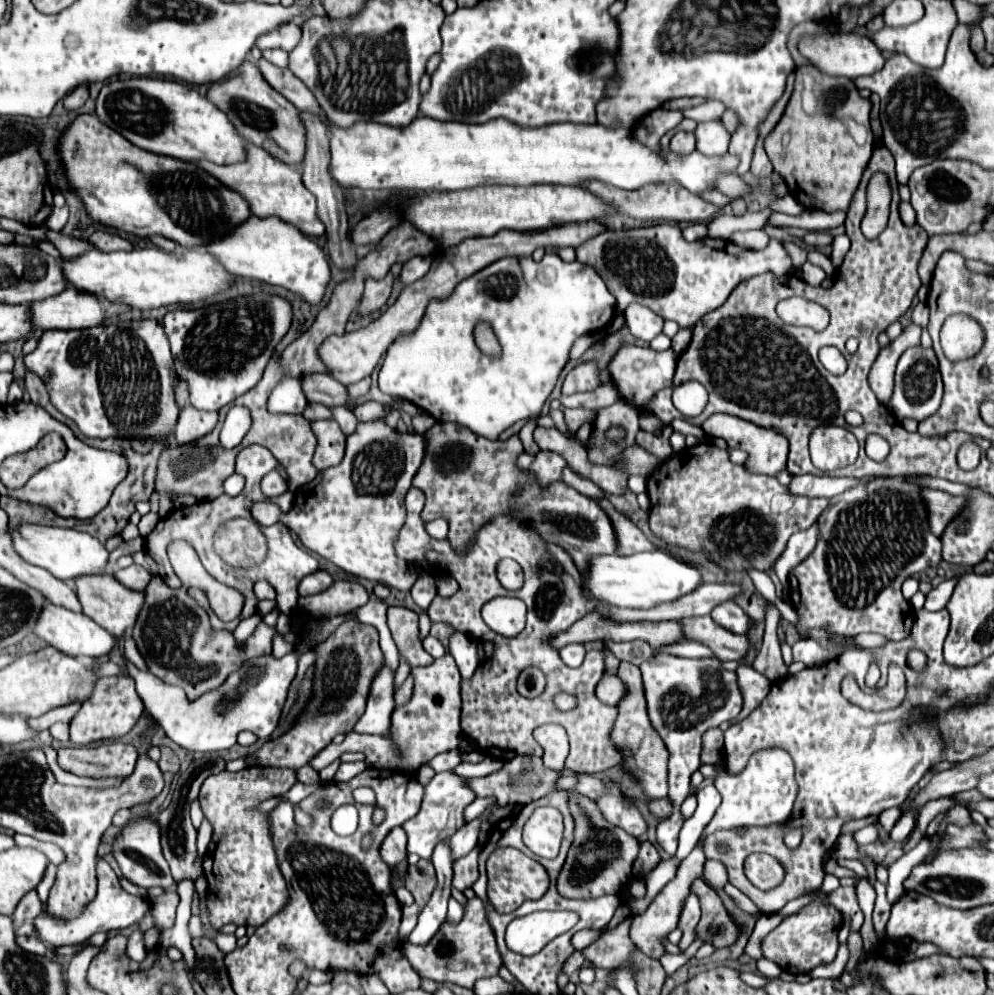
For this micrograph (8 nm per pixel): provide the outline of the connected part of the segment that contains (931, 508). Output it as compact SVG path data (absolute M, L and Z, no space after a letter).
M922 489L922 501L928 509L930 531L936 537L942 535L942 529L946 529L946 525L950 523L950 517L954 517L954 513L960 513L962 507L966 505L966 499L962 497L954 497L950 493L930 491L930 489Z

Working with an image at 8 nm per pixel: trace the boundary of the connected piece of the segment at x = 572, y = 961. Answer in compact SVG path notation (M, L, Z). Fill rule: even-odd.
M574 951L568 959L566 959L566 963L564 963L564 973L566 975L572 975L574 971L580 971L582 969L582 965L584 965L584 955L582 955L582 951Z

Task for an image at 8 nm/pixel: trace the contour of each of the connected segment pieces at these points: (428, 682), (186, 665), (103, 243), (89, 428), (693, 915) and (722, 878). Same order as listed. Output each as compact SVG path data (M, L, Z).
M446 653L440 659L434 659L432 665L414 667L410 671L414 679L412 697L408 703L396 707L390 717L390 735L358 735L350 731L342 745L330 743L320 753L310 759L310 767L320 771L338 759L344 751L360 751L366 755L364 763L376 769L418 769L438 753L458 747L462 741L461 721L461 675L454 659Z
M154 575L144 589L144 605L134 625L134 641L148 663L148 671L168 685L182 687L188 701L194 701L200 695L222 687L228 675L240 669L244 661L270 655L276 632L275 627L261 621L240 649L240 643L232 637L232 633L210 629L206 611L186 593L186 587L172 589Z
M96 231L88 237L88 241L98 249L98 251L130 251L132 243L128 239L122 239L120 235L106 233L106 231Z
M156 319L118 321L118 323L96 325L96 327L88 327L88 329L72 329L72 331L44 331L44 335L38 341L36 351L26 355L24 363L26 363L26 369L34 371L40 379L44 379L54 407L60 413L64 413L68 419L72 419L78 425L78 429L88 437L100 437L100 439L106 439L110 435L112 437L168 437L168 435L174 433L174 425L176 425L176 419L178 419L178 405L174 401L174 385L178 383L178 375L174 371L174 359L172 359L172 353L170 353L166 333Z
M690 893L688 901L682 909L682 917L680 917L680 925L678 925L678 929L684 931L684 937L680 941L682 949L688 949L692 945L698 921L700 921L700 903L698 903L698 897L694 893Z
M706 861L704 865L704 879L716 889L722 889L728 883L728 873L722 861Z

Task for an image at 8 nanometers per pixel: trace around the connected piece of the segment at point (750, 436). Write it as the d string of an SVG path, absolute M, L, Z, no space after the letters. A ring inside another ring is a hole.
M714 415L714 417L708 417L704 423L702 423L704 431L712 437L722 437L728 447L732 449L742 449L750 455L748 463L746 463L746 469L752 471L752 473L766 473L766 475L776 475L778 471L786 469L786 455L788 455L788 441L786 437L782 437L780 433L772 431L772 429L766 429L766 427L758 427L750 421L742 421L738 417L730 417L730 415Z

